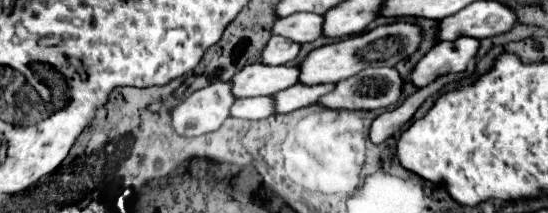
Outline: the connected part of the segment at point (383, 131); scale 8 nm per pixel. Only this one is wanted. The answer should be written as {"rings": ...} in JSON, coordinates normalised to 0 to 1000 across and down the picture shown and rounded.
{"rings":[[[845,338],[845,347],[819,347],[819,357],[808,357],[801,376],[794,376],[790,394],[776,404],[776,413],[765,413],[757,441],[743,451],[724,507],[717,516],[706,516],[699,526],[695,545],[688,545],[673,601],[673,657],[681,676],[695,676],[699,657],[706,657],[714,629],[721,629],[735,582],[743,582],[750,563],[750,545],[757,535],[757,516],[776,479],[776,460],[783,460],[786,441],[794,441],[805,404],[819,394],[819,385],[830,385],[845,357],[856,357],[856,338]]]}

